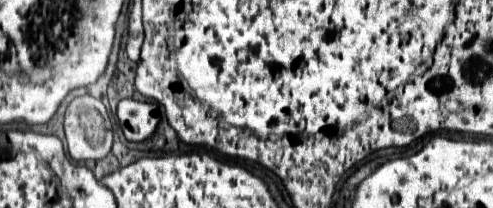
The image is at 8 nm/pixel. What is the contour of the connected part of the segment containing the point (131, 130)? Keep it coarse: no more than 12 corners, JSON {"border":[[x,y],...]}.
{"border":[[122,100],[116,116],[130,142],[148,140],[160,124],[152,102]]}

